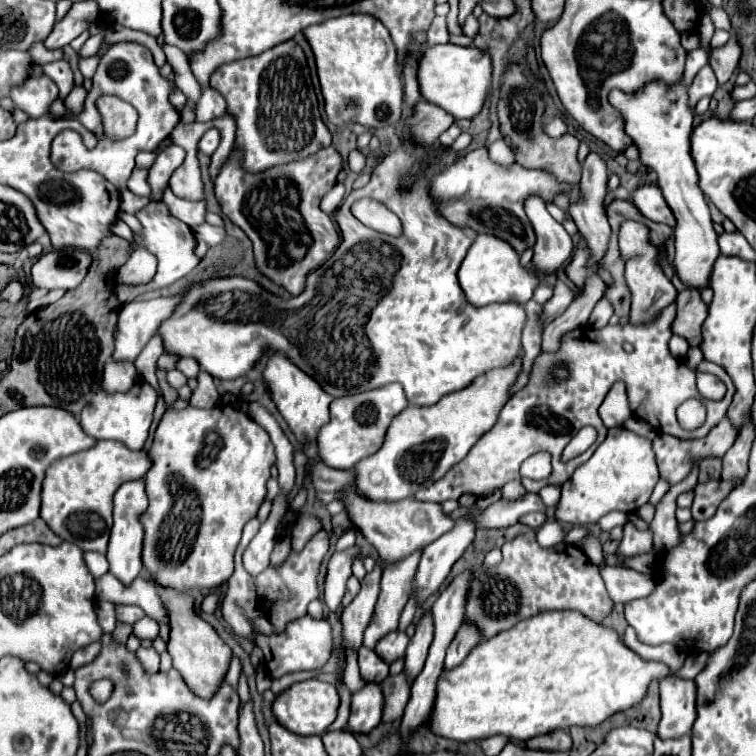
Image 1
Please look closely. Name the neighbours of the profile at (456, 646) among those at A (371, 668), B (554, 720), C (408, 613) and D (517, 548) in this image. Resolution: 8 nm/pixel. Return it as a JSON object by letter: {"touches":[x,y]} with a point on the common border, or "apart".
{"A":"apart","B":{"touches":[464,657]},"C":"apart","D":{"touches":[476,626]}}

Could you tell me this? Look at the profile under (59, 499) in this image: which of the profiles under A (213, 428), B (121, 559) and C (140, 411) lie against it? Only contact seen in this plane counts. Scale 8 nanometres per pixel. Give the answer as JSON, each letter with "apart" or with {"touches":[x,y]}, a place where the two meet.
{"A":{"touches":[149,464]},"B":{"touches":[111,509]},"C":{"touches":[120,442]}}

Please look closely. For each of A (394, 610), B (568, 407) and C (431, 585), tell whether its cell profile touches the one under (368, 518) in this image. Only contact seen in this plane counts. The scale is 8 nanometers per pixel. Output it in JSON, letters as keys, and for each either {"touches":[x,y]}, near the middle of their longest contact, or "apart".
{"A":{"touches":[405,556]},"B":{"touches":[426,501]},"C":{"touches":[440,535]}}

